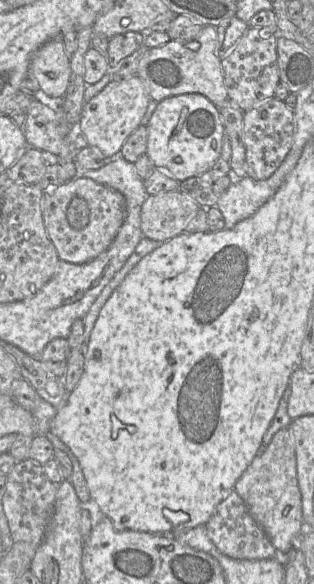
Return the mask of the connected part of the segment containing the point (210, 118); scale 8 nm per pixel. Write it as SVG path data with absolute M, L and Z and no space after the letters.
M198 93L171 96L159 101L148 124L146 155L153 161L155 168L164 175L177 181L199 176L211 168L220 158L224 138L224 124L219 109L205 96Z

